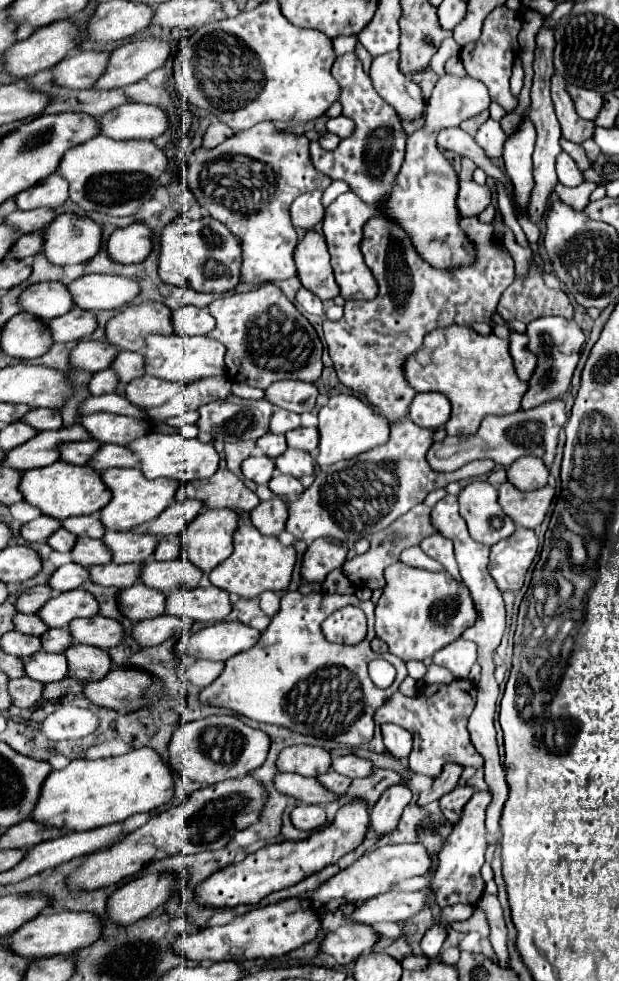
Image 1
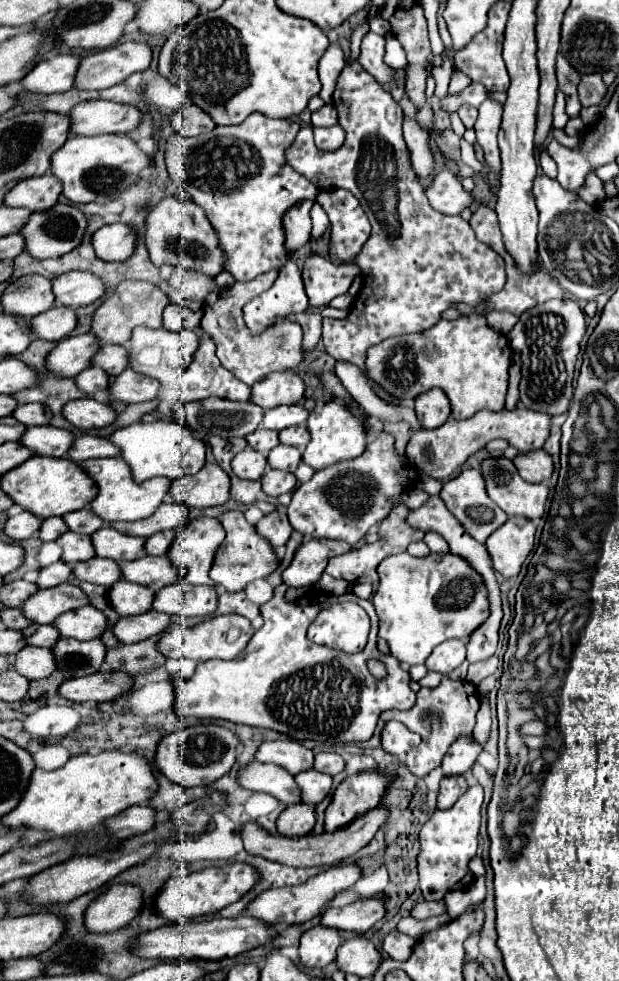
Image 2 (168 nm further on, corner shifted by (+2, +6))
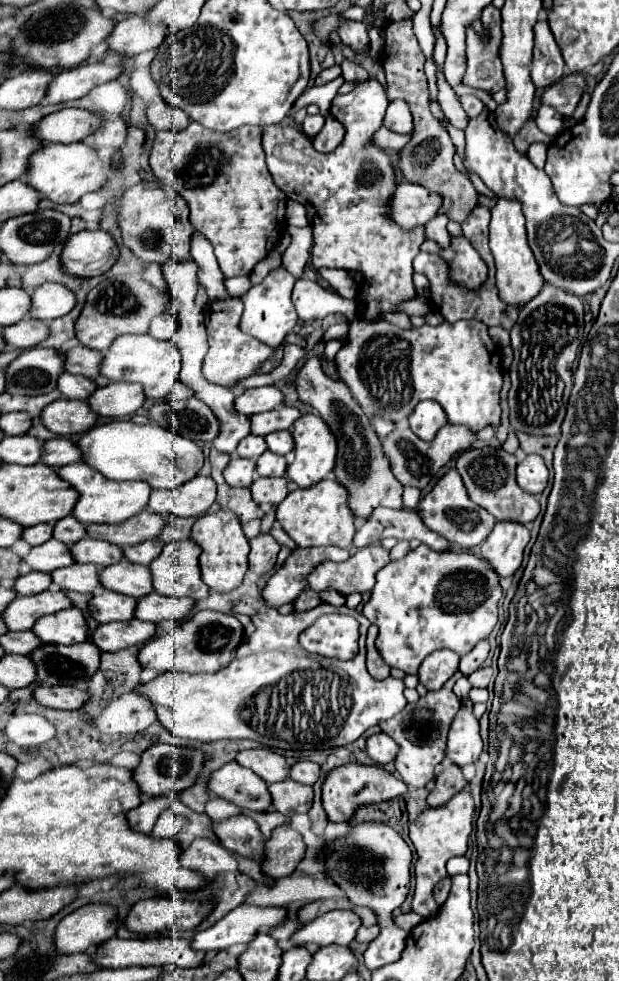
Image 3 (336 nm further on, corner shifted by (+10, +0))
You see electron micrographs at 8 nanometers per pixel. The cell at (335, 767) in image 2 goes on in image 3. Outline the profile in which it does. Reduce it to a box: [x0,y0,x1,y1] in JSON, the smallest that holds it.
[289,760,321,786]

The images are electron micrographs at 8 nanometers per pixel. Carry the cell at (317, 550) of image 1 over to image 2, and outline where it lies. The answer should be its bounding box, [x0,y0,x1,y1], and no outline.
[283,540,351,588]

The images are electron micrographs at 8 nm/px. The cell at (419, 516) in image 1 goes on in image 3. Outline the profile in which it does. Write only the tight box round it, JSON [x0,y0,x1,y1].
[307,546,389,596]

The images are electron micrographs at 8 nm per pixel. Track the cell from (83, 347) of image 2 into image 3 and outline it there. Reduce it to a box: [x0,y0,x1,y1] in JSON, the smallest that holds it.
[5,348,63,396]

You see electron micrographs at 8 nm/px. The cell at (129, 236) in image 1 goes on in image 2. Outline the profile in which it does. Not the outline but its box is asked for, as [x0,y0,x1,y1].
[91,222,137,262]

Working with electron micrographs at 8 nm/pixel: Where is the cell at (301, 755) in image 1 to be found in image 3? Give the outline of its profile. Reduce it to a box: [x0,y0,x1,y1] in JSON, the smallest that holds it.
[237,748,289,784]

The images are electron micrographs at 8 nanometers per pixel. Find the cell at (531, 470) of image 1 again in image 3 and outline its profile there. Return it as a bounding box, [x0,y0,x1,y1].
[517,454,549,496]

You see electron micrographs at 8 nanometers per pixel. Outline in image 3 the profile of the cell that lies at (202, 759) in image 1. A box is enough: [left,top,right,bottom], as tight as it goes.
[133,744,205,796]

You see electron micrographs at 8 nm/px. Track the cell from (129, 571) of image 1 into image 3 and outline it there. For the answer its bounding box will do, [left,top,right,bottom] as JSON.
[51,564,99,594]

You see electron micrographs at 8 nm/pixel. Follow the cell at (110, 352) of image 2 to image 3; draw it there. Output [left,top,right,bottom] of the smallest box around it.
[65,346,101,378]

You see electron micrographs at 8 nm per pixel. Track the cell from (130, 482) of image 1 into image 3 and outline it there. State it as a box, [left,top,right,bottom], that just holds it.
[57,462,151,524]

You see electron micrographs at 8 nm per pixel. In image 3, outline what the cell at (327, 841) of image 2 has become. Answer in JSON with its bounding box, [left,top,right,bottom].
[211,814,263,858]

